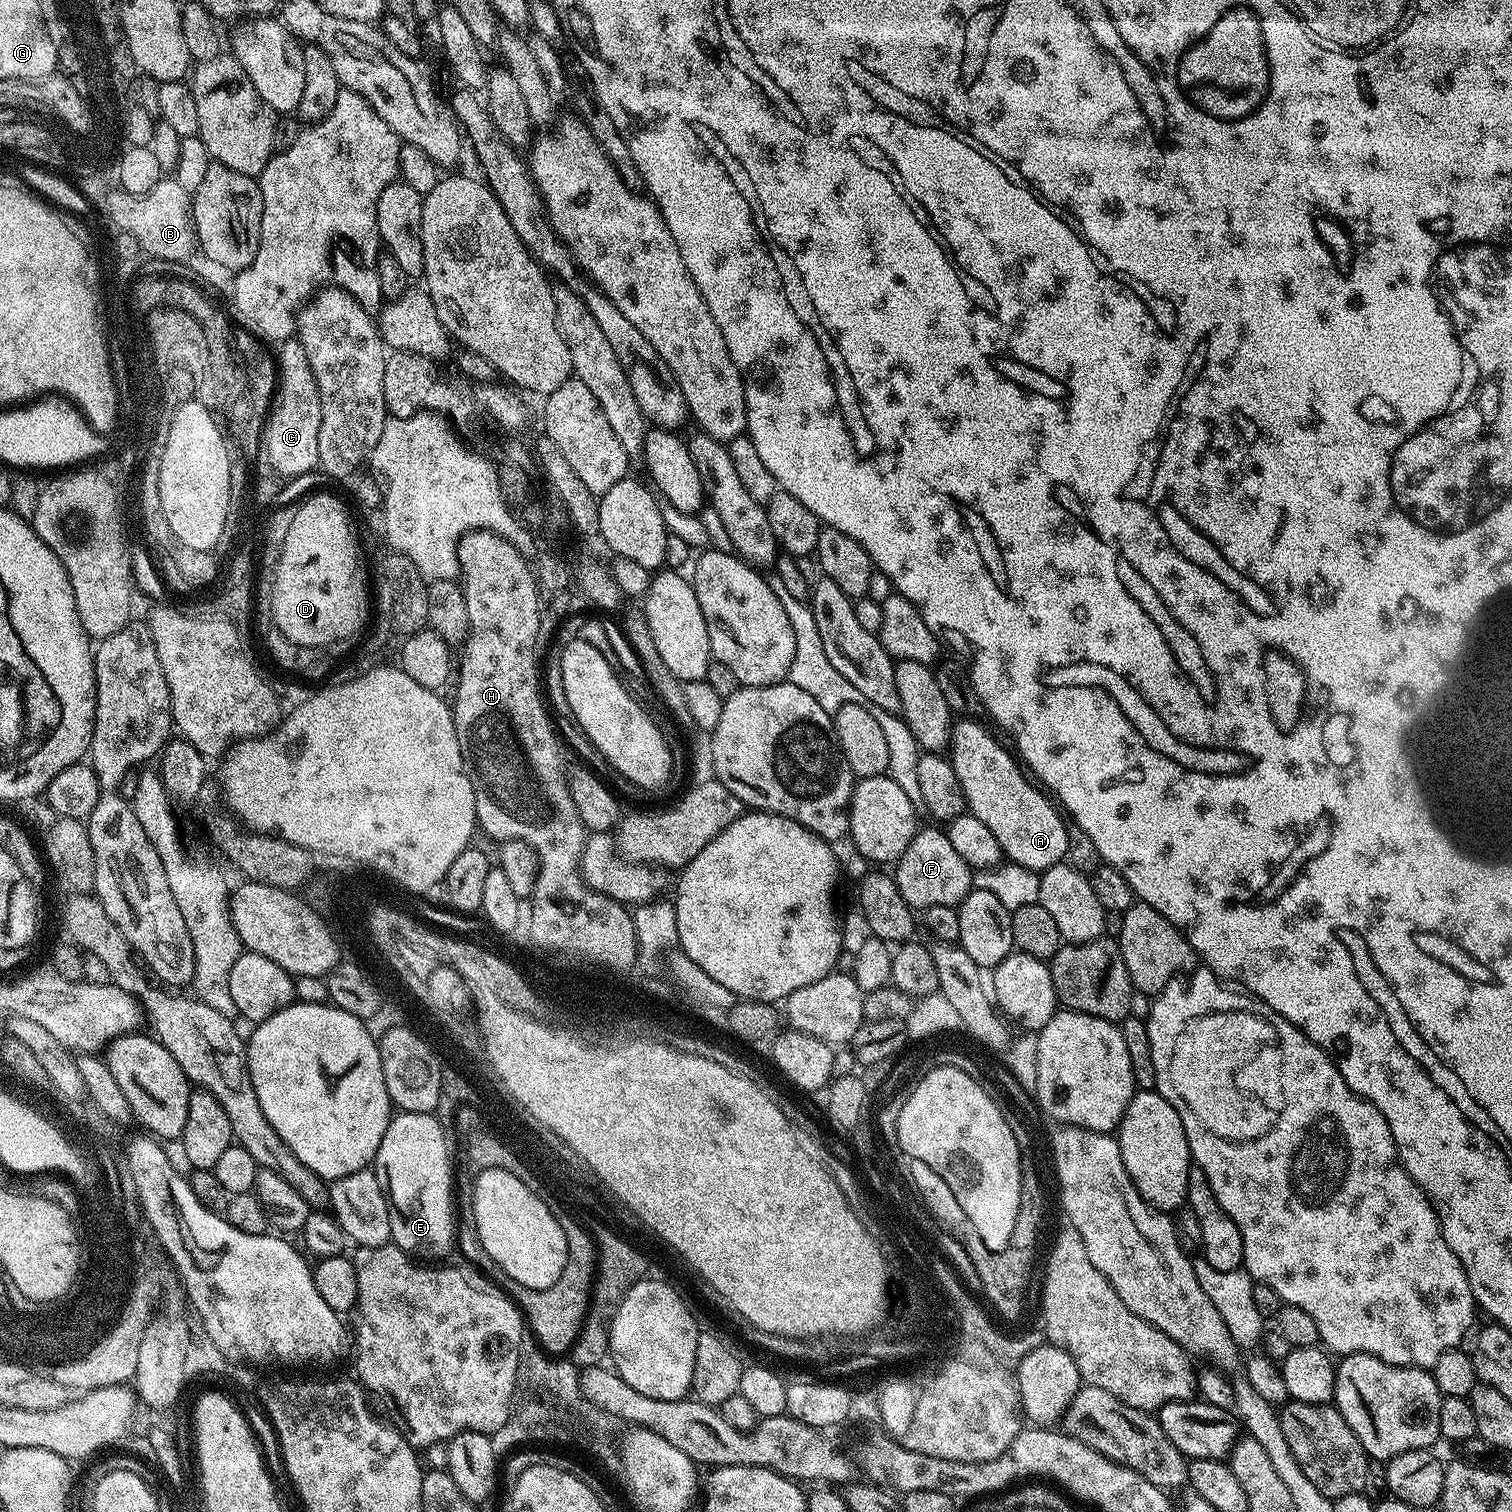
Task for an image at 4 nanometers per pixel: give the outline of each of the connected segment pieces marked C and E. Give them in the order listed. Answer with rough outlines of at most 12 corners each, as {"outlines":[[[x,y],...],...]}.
{"outlines":[[[299,339],[279,345],[262,452],[281,478],[316,472],[322,402]],[[393,1115],[374,1171],[391,1243],[454,1248],[454,1164],[435,1115]]]}

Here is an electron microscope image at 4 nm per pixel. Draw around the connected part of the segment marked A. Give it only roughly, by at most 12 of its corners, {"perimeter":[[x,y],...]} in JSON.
{"perimeter":[[972,718],[950,759],[967,811],[1011,863],[1067,857],[1065,817]]}

